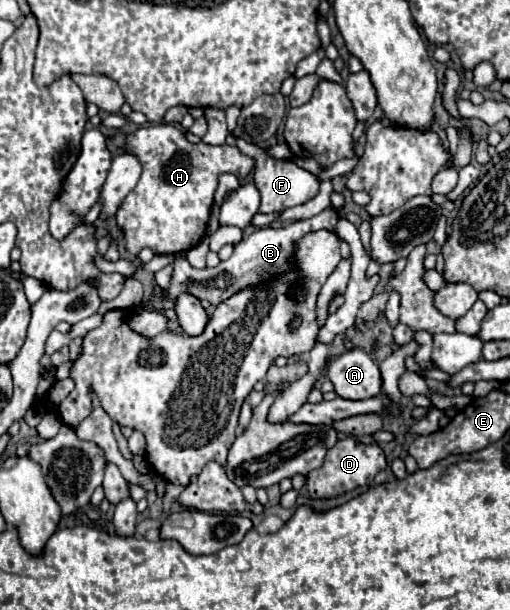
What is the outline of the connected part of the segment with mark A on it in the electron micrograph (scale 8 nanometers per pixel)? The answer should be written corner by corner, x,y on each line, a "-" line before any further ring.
349,349
333,357
323,371
343,399
371,399
381,393
379,367
363,349

